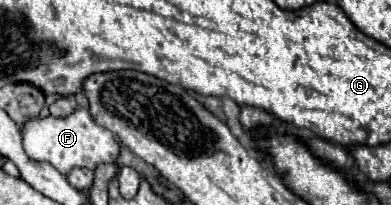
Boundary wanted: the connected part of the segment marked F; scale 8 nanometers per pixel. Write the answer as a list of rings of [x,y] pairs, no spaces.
[[[79,106],[77,112],[65,118],[35,118],[25,124],[23,132],[23,148],[27,156],[39,162],[49,162],[61,174],[69,174],[73,168],[95,168],[103,162],[115,162],[119,156],[119,142],[113,132],[95,124],[87,106]]]

